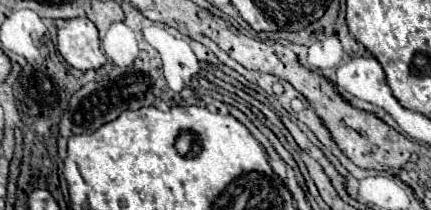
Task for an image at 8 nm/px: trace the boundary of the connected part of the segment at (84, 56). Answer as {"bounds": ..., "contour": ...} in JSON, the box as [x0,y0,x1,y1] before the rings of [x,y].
{"bounds":[57,18,105,70],"contour":[[[71,18],[57,30],[59,54],[77,70],[99,70],[105,64],[105,54],[99,46],[97,26],[89,18]]]}

